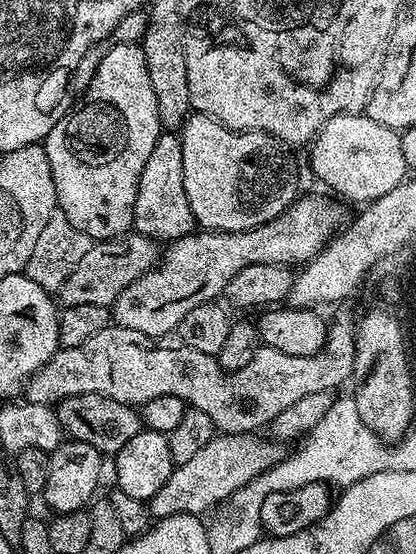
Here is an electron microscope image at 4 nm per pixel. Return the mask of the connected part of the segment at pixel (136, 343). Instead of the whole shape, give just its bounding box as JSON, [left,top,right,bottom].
[27,313,356,433]

